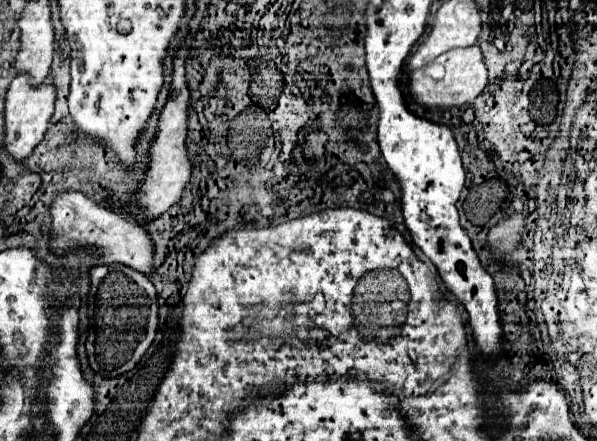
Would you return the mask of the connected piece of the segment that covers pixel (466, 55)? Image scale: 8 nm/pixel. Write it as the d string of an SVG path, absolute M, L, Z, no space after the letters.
M478 45L462 47L462 49L450 49L436 57L438 63L446 67L446 75L440 81L434 81L432 77L424 75L424 69L416 69L410 73L410 93L416 103L422 103L426 107L456 107L464 103L474 103L474 99L484 91L488 83L488 69L482 59L482 51Z

